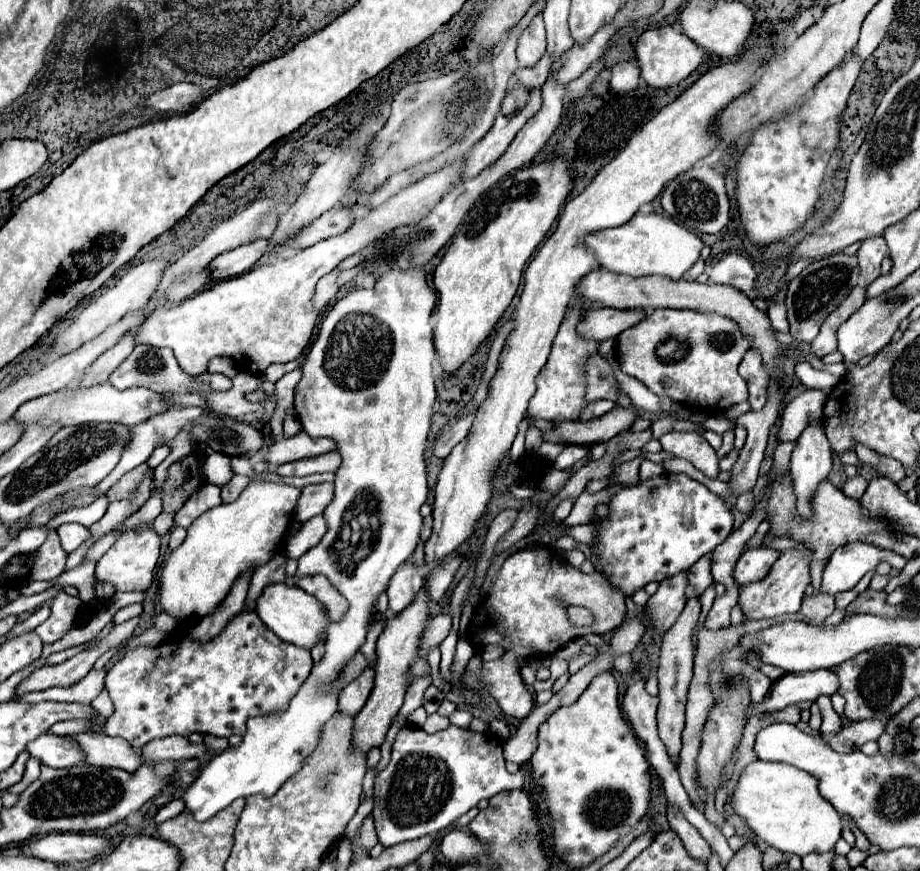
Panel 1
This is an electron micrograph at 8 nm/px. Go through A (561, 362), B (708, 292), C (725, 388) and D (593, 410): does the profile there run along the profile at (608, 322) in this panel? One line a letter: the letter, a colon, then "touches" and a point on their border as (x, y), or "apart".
A: touches (581, 334)
B: touches (624, 308)
C: touches (634, 325)
D: apart

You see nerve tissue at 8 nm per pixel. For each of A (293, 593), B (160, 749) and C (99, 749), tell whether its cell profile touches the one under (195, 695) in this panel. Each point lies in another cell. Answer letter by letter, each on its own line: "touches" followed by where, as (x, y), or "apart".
A: touches (276, 635)
B: touches (164, 736)
C: touches (121, 737)

